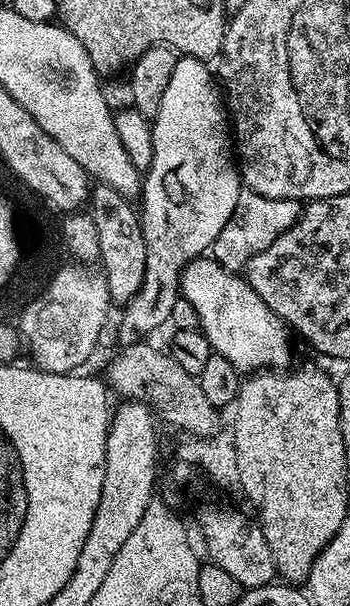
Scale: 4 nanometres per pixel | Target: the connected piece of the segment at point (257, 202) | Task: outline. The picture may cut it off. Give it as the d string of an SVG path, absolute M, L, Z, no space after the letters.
M243 189L236 201L236 209L232 209L232 217L220 229L220 237L216 237L212 248L212 258L224 269L235 273L245 272L248 261L256 257L280 233L284 233L298 220L304 210L303 204L296 199L277 199L276 197L264 197L260 193L249 189Z

